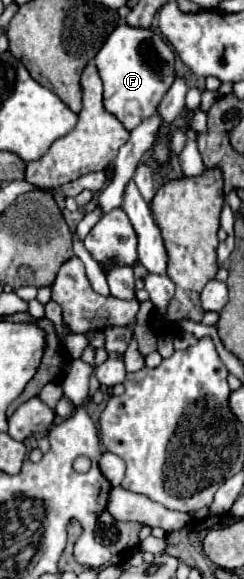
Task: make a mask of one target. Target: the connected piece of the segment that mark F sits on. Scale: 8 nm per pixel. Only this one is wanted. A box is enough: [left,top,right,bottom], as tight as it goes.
[96,24,176,130]

